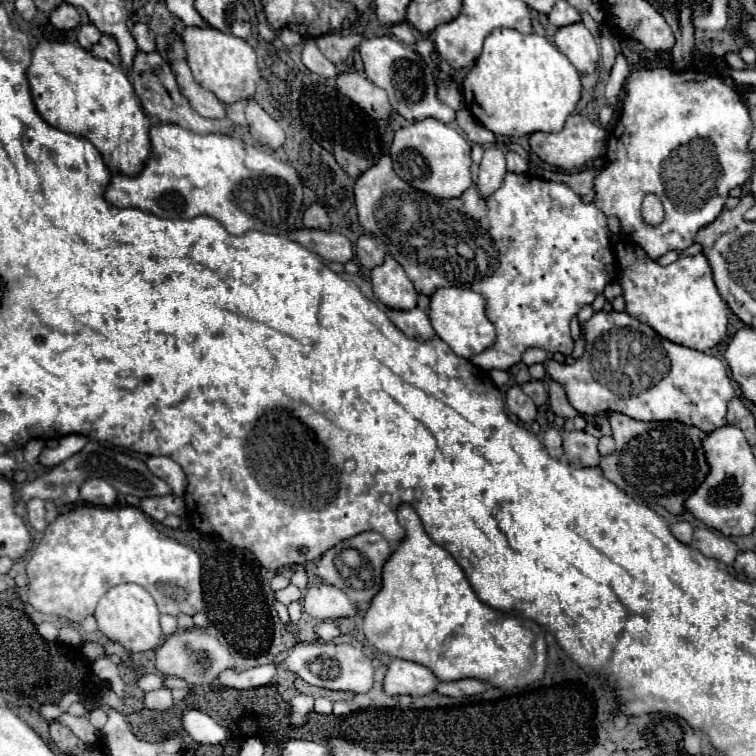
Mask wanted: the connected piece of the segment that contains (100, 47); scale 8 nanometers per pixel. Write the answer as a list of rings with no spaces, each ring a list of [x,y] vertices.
[[[103,35],[101,41],[91,49],[91,53],[95,57],[101,57],[101,59],[107,59],[111,65],[115,67],[121,67],[121,55],[119,55],[119,47],[117,47],[117,41],[113,39],[113,35]]]

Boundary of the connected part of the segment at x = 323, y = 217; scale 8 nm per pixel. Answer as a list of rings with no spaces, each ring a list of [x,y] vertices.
[[[311,203],[303,213],[303,225],[309,229],[329,229],[329,215],[319,203]]]

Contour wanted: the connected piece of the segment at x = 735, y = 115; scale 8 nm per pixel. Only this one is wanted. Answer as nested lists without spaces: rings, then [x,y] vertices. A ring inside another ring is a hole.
[[[643,69],[631,71],[623,83],[623,111],[619,121],[609,133],[605,167],[593,181],[597,209],[605,217],[617,217],[623,237],[641,247],[651,259],[665,255],[667,251],[683,251],[693,245],[695,233],[709,225],[725,207],[729,191],[743,185],[753,171],[753,151],[749,151],[751,117],[737,87],[725,79],[701,69]],[[647,193],[655,193],[663,207],[663,223],[651,227],[641,219],[641,201]]]

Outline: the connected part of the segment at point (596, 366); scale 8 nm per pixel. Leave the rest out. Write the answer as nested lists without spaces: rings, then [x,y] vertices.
[[[597,311],[581,325],[581,333],[585,337],[583,357],[575,365],[561,369],[561,385],[565,387],[567,399],[581,415],[619,411],[637,421],[681,421],[705,433],[725,425],[725,411],[727,403],[733,399],[733,387],[727,367],[715,355],[671,343],[625,311]]]

